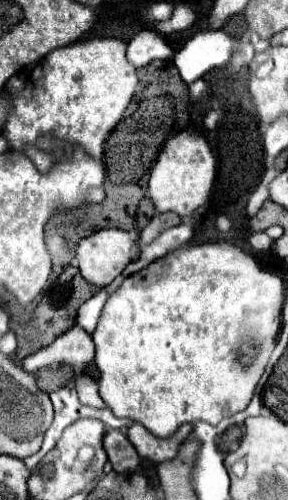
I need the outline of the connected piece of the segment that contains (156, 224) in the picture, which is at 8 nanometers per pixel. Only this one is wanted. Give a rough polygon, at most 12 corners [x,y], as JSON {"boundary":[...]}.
{"boundary":[[173,212],[155,214],[139,244],[151,244],[163,230],[181,224]]}

